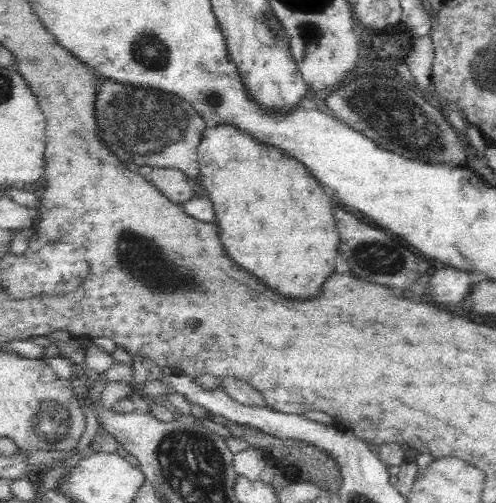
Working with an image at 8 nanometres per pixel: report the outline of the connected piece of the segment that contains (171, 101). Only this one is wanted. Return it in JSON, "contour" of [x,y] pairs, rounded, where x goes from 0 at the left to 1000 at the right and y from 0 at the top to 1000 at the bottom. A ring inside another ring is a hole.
{"contour":[[[216,155],[196,183],[196,245],[240,316],[282,330],[363,336],[385,360],[403,348],[397,296],[415,256],[415,237],[349,185],[308,173],[256,169]]]}

